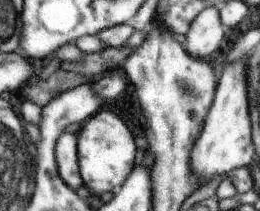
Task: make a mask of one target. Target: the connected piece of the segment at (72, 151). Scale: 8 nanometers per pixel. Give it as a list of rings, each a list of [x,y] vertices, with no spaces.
[[[75,133],[62,134],[58,140],[57,155],[60,176],[77,192],[85,185],[79,170],[77,135]]]

